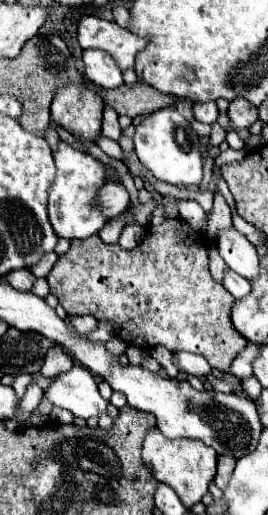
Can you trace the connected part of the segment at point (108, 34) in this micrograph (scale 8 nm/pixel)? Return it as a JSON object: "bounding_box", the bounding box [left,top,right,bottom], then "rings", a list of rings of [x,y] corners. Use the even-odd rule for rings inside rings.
{"bounding_box":[78,16,150,72],"rings":[[[84,16],[78,24],[78,42],[82,48],[98,48],[108,52],[124,72],[134,70],[136,52],[144,50],[150,38],[140,38],[130,30],[120,28],[116,22],[102,20],[98,16]]]}

